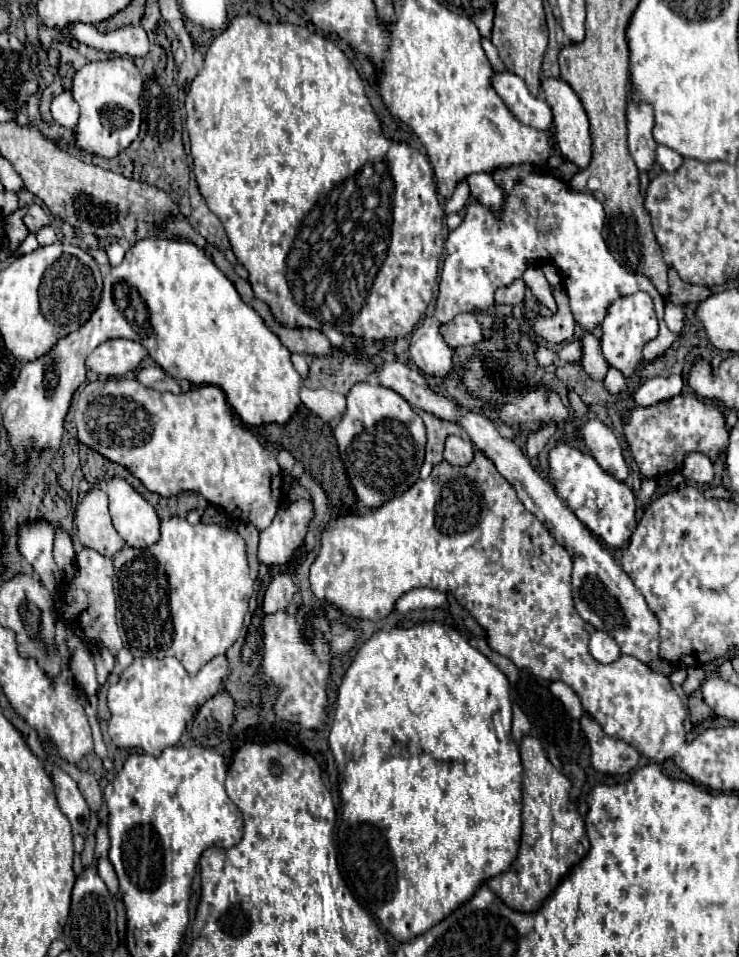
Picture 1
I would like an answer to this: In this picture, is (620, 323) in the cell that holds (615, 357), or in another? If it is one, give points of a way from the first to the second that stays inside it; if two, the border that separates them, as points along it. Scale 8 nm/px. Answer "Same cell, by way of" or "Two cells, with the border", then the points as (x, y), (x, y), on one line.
Same cell, by way of (612, 356), (618, 347), (611, 326)

